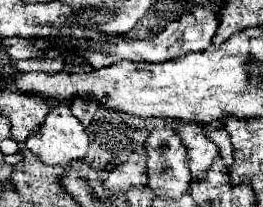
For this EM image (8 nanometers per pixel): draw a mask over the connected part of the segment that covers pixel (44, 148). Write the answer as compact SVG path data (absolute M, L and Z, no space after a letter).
M58 104L48 112L38 132L30 134L26 146L50 166L66 166L72 160L84 158L88 136L84 126L72 116L68 104Z

